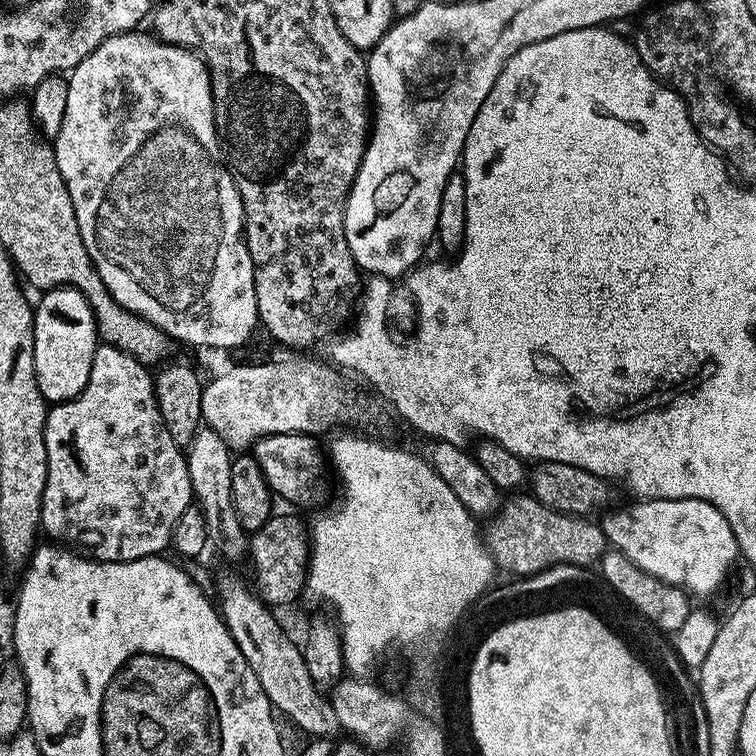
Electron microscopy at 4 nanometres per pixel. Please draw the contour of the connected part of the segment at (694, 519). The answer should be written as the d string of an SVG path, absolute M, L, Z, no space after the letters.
M678 498L677 500L640 500L639 502L632 502L629 508L620 508L617 512L609 511L608 517L602 520L602 527L604 530L604 537L608 539L609 545L615 551L621 552L625 558L634 566L638 566L646 574L650 574L654 578L658 578L663 584L673 584L679 588L683 588L688 593L689 597L696 598L696 596L712 596L724 584L724 579L728 576L728 571L735 566L736 560L740 556L740 548L736 544L734 538L734 530L730 530L730 522L726 522L726 518L712 505L705 500L698 498Z

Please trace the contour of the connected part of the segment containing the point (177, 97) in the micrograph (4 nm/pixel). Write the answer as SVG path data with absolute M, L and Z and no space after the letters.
M133 30L130 32L119 32L117 36L106 38L96 49L78 66L72 69L67 77L68 89L66 90L66 114L62 114L62 126L54 138L54 147L56 149L56 161L58 170L66 182L66 190L70 190L70 198L74 202L74 214L78 218L78 230L82 234L82 242L86 242L88 256L92 264L98 270L102 282L110 290L110 294L126 310L138 314L143 320L149 320L154 326L158 326L173 341L181 340L184 344L193 344L196 348L236 348L239 344L244 344L248 340L248 335L255 328L258 328L258 317L256 315L256 295L254 294L254 262L250 258L248 243L244 240L244 203L240 197L238 186L234 182L232 173L228 171L223 163L216 161L216 144L218 148L218 133L216 131L216 107L212 101L212 76L208 72L208 65L204 59L196 55L190 48L179 48L177 44L167 44L164 40L149 34L147 31Z

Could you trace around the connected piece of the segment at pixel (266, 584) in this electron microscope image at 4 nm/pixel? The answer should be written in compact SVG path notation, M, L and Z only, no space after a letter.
M273 514L257 532L251 533L248 556L256 575L254 592L265 604L292 604L305 591L308 578L310 532L296 516Z

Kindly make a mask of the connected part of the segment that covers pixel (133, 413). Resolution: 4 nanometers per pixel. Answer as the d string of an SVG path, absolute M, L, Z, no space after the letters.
M101 343L94 354L94 362L90 366L90 378L82 390L73 400L63 400L60 404L51 405L48 409L46 426L44 427L46 438L46 490L42 494L42 510L40 511L40 522L43 531L53 532L61 536L65 545L79 550L83 555L91 556L93 560L141 560L147 556L155 556L163 553L172 542L172 531L182 518L182 514L193 503L192 483L188 473L188 462L185 453L170 438L170 430L162 422L162 414L158 410L156 401L156 386L154 376L145 365L134 359L126 350L116 348L112 344Z

